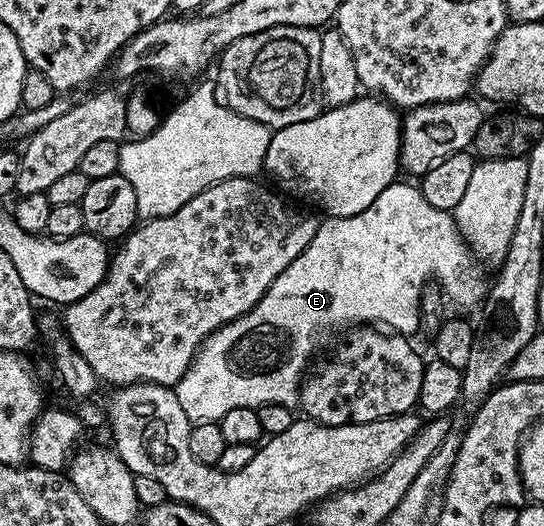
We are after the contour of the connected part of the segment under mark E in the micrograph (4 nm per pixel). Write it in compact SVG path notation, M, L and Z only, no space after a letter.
M401 184L388 185L383 195L379 195L375 203L359 215L322 220L315 231L315 239L311 239L299 259L292 261L277 276L275 283L267 287L263 299L259 299L251 311L227 323L222 329L216 329L204 341L193 356L189 370L175 386L179 403L190 422L219 423L223 415L235 407L257 410L267 403L296 406L301 383L307 373L305 364L312 359L313 353L334 340L333 333L340 334L350 327L373 327L378 323L386 330L402 335L415 331L419 323L420 292L430 278L441 285L444 296L452 304L454 301L457 305L480 306L484 302L487 292L486 266L461 238L452 212L431 207L416 184Z

